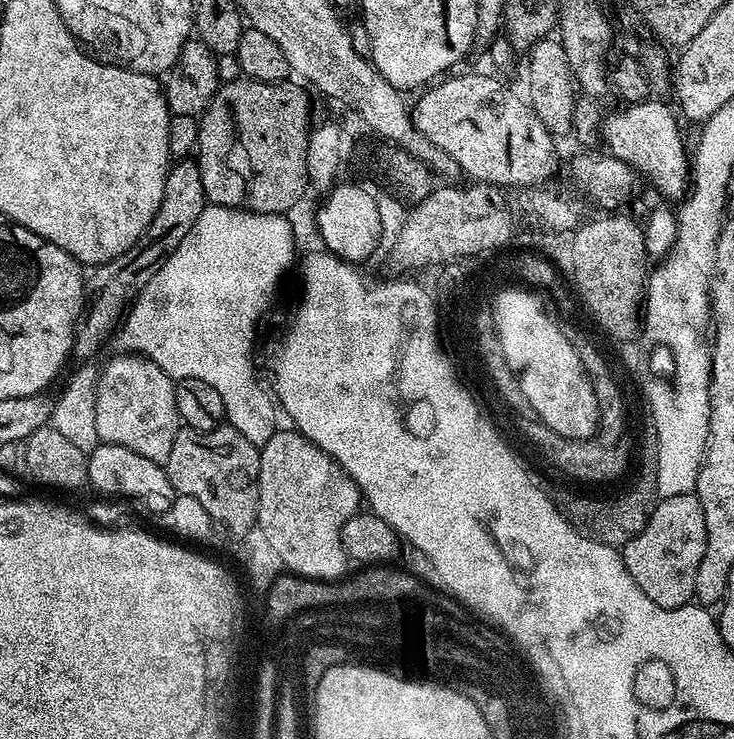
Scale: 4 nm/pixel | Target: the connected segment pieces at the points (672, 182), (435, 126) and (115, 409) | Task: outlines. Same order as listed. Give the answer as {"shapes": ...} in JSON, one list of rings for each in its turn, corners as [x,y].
{"shapes":[[[[651,98],[629,103],[621,112],[609,116],[607,113],[602,120],[602,144],[611,155],[636,169],[643,179],[645,176],[662,195],[679,201],[690,184],[690,156],[687,151],[684,153],[684,140],[676,125],[677,113],[673,109],[672,113],[662,100]]],[[[484,72],[451,76],[421,91],[416,105],[411,105],[410,115],[413,126],[430,138],[438,150],[450,154],[457,169],[461,173],[464,171],[469,181],[510,190],[531,180],[540,180],[547,172],[555,170],[553,133],[548,131],[542,118],[534,114],[521,93],[519,96],[498,77],[487,76]]],[[[135,354],[116,356],[101,370],[96,388],[94,384],[97,441],[126,446],[126,450],[134,450],[150,462],[167,465],[174,438],[178,438],[182,427],[178,402],[174,402],[175,383],[153,360]]]]}

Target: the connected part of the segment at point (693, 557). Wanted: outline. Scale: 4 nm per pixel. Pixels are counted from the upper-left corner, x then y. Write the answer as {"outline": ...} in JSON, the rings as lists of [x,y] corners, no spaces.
{"outline":[[[688,493],[662,498],[641,532],[624,545],[621,556],[627,572],[655,605],[678,609],[695,595],[697,568],[701,565],[705,544],[705,514],[695,493]]]}

